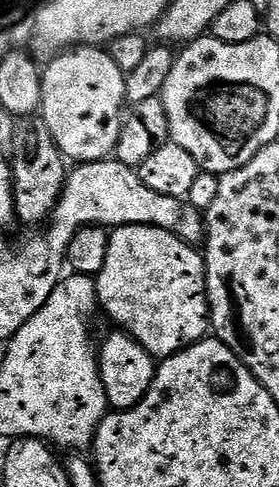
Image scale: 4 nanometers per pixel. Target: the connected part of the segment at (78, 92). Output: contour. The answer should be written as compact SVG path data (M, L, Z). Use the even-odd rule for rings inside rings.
M72 47L52 56L48 61L51 62L42 70L41 120L46 125L49 135L53 135L59 152L68 162L84 161L87 164L84 166L87 167L106 162L110 158L107 156L110 153L112 156L118 150L119 141L123 135L125 106L127 105L127 79L121 67L113 63L110 52L103 47Z

